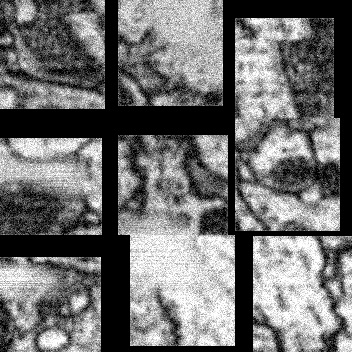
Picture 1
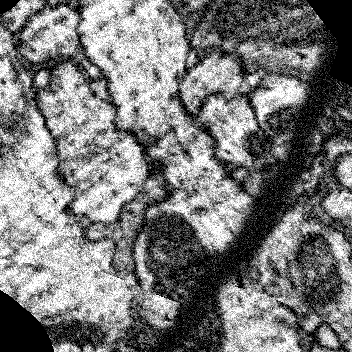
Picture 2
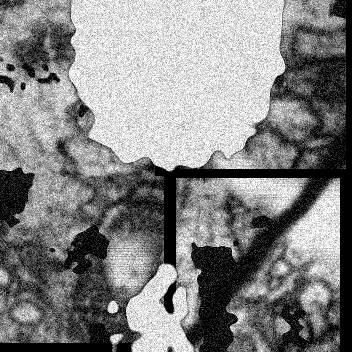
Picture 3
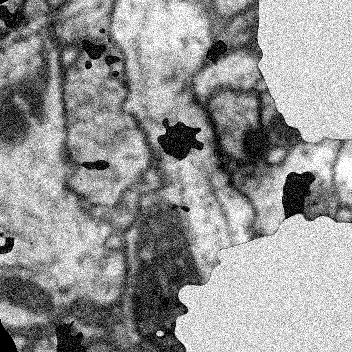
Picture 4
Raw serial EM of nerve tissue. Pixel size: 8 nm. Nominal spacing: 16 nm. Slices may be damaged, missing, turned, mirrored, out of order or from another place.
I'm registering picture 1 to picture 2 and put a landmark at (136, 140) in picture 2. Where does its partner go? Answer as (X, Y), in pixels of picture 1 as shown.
(336, 346)

